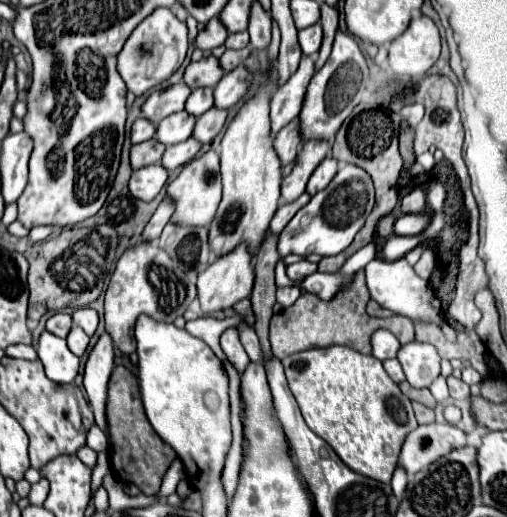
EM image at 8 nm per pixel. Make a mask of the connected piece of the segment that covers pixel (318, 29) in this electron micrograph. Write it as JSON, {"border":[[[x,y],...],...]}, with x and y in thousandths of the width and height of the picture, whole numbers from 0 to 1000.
{"border":[[[623,44],[615,52],[604,52],[588,64],[588,79],[600,106],[623,106],[635,87],[635,48]]]}

